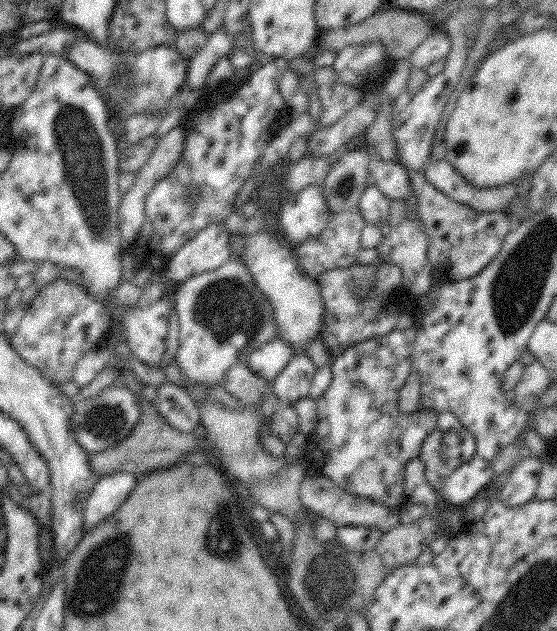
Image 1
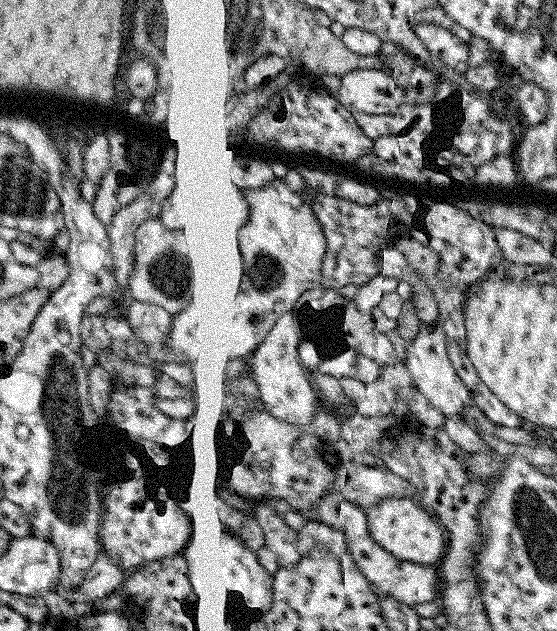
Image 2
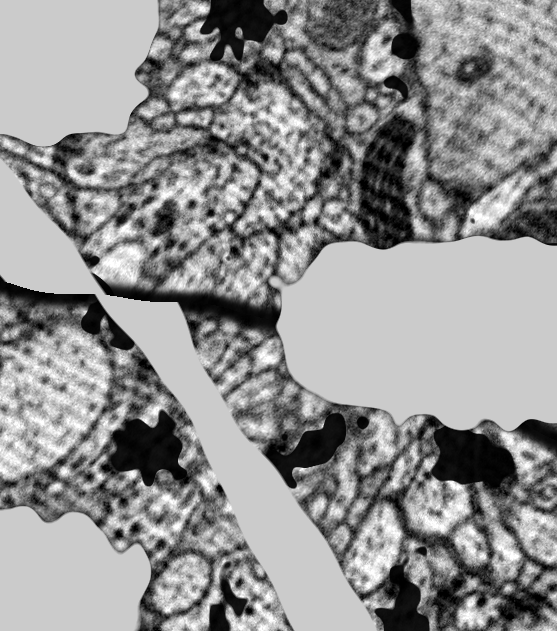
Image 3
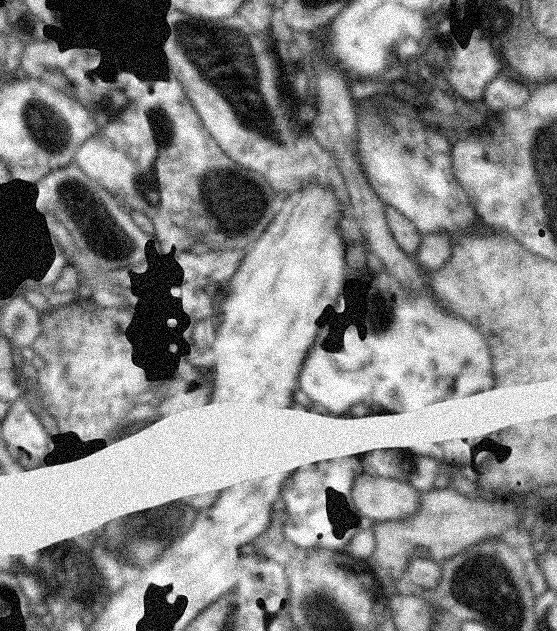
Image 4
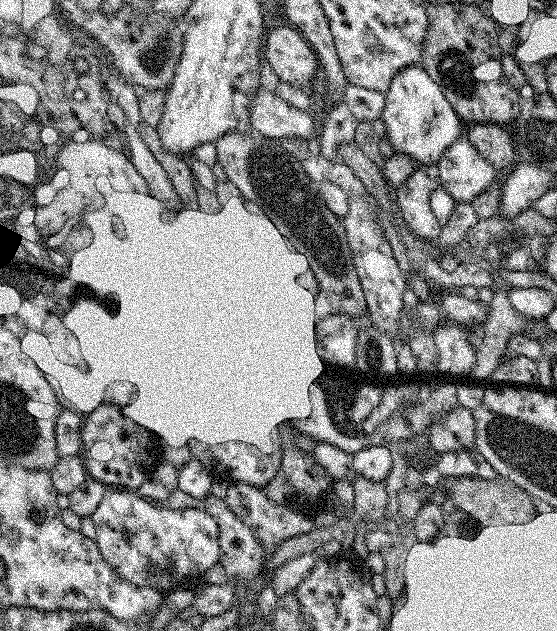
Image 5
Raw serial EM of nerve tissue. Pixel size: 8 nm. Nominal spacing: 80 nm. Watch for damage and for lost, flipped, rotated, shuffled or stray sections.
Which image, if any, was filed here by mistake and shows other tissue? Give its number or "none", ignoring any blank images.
4

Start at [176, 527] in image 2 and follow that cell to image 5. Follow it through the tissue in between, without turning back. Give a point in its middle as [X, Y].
[461, 171]

